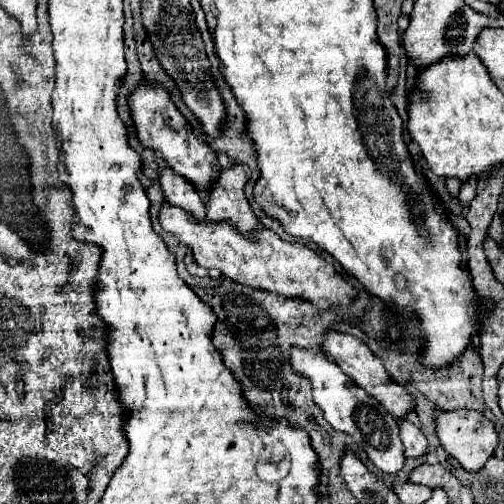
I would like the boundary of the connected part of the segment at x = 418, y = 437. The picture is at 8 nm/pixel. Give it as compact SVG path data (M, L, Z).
M398 419L398 429L400 429L400 439L406 447L406 457L420 457L426 453L426 437L422 431L412 425L408 419Z

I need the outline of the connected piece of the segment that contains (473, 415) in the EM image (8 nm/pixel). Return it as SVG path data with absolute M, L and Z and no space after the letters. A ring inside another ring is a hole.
M454 409L454 411L440 411L434 415L436 423L436 435L442 443L442 447L466 469L466 471L478 471L484 467L488 457L494 453L498 445L498 433L494 429L494 423L488 421L480 411L472 409Z

